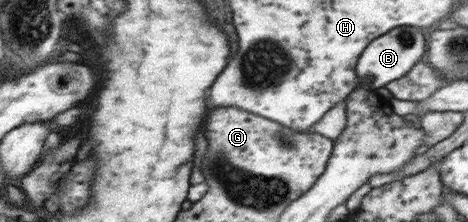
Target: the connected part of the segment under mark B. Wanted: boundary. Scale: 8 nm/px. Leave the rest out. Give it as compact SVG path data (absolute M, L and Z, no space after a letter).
M406 26L396 28L396 32L386 32L384 36L372 40L372 44L368 44L368 52L360 56L360 68L356 68L356 72L360 72L360 88L377 89L396 79L402 79L420 60L422 54L424 36L418 28Z

